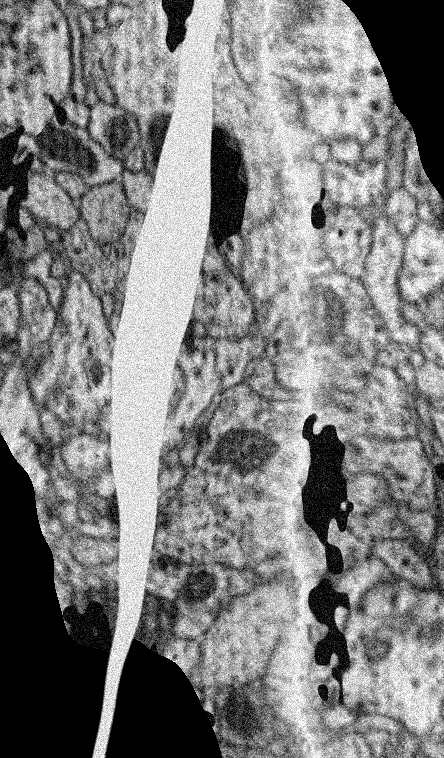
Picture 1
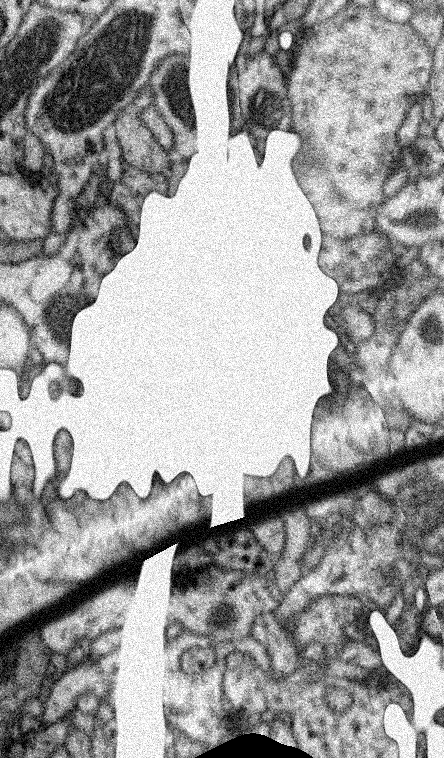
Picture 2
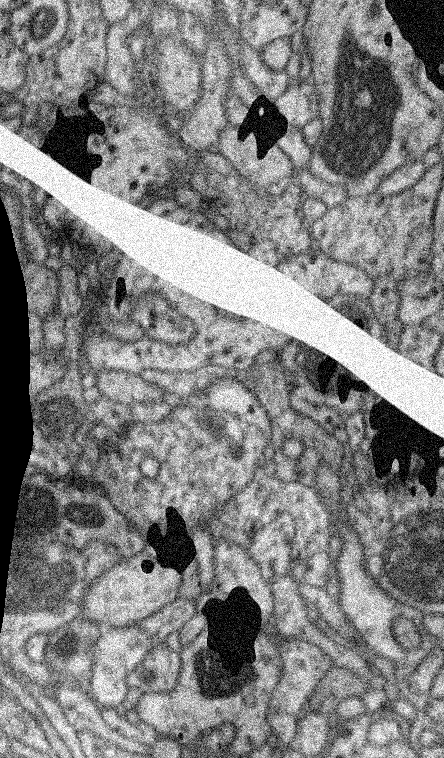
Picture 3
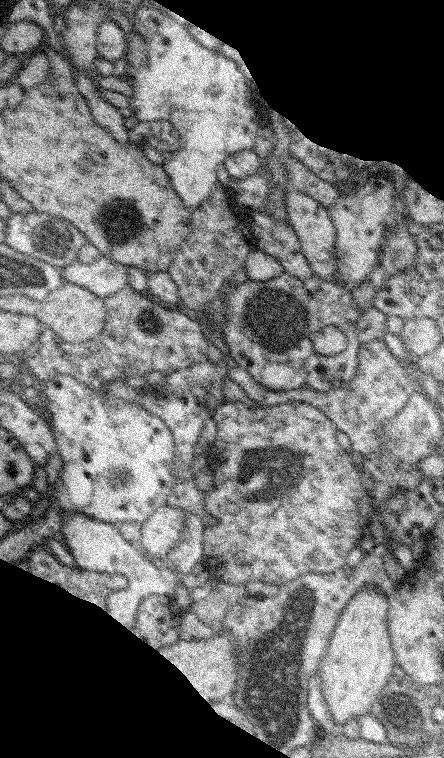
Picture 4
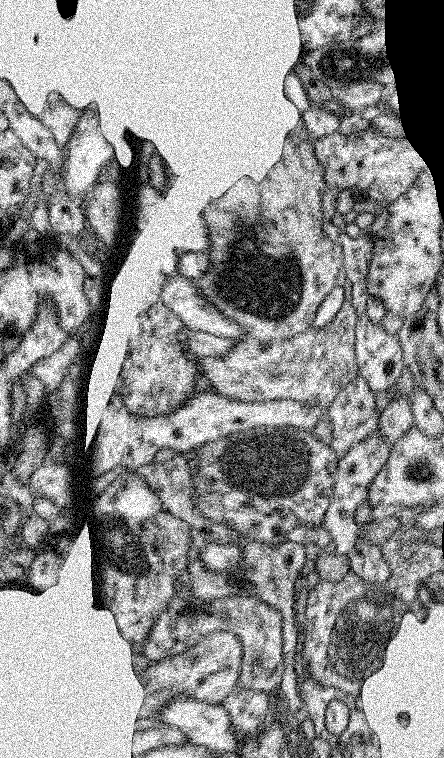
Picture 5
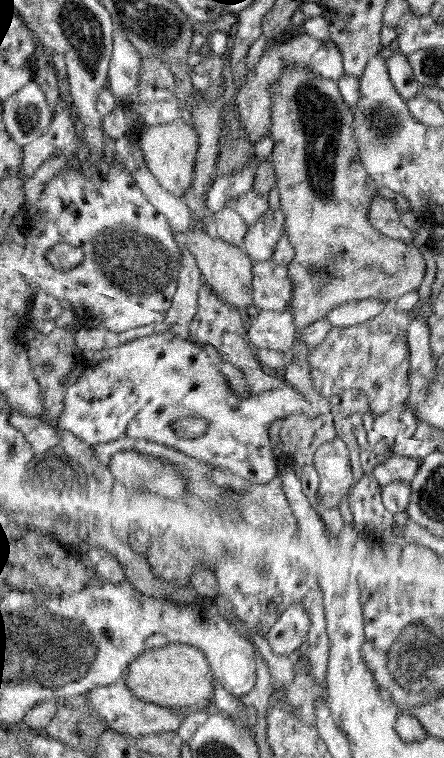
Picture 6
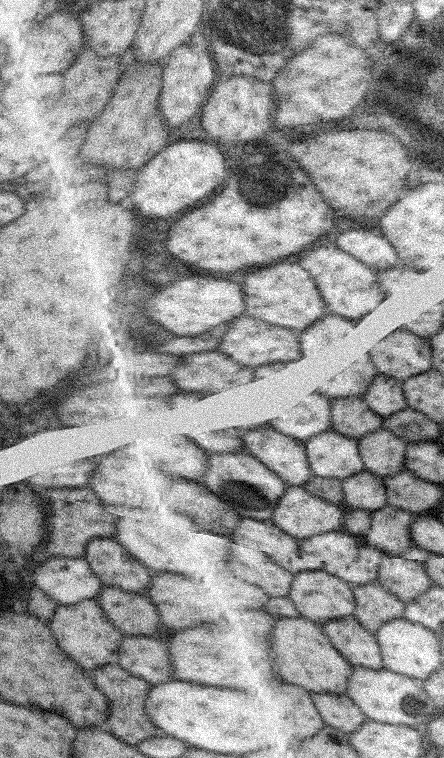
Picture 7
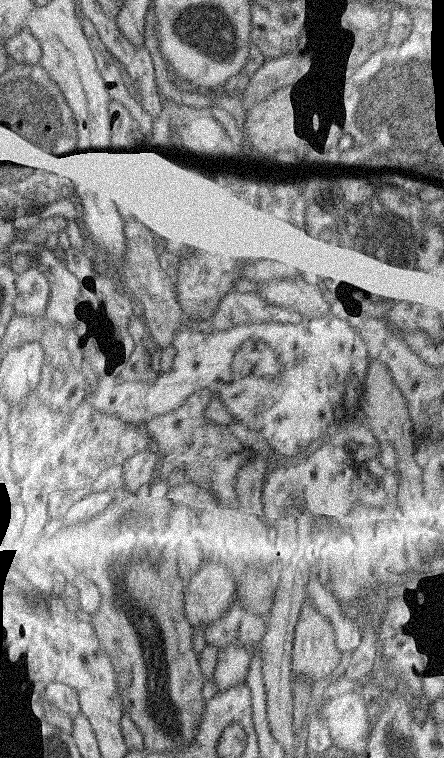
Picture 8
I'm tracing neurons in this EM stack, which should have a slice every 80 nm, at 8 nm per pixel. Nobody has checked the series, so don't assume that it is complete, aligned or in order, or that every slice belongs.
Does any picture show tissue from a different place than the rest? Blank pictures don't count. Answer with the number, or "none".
7

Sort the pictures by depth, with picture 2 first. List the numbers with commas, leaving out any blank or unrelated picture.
2, 4, 1, 5, 3, 8, 6

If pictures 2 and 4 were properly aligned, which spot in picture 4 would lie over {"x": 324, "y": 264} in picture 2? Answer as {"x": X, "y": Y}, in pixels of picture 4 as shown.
{"x": 210, "y": 262}

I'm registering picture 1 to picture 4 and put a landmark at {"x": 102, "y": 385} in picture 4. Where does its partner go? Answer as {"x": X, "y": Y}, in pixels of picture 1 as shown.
{"x": 99, "y": 296}

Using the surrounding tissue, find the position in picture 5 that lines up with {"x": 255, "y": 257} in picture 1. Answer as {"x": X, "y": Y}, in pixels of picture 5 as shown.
{"x": 249, "y": 365}

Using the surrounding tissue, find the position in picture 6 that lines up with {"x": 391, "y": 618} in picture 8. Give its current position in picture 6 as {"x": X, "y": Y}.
{"x": 83, "y": 157}

